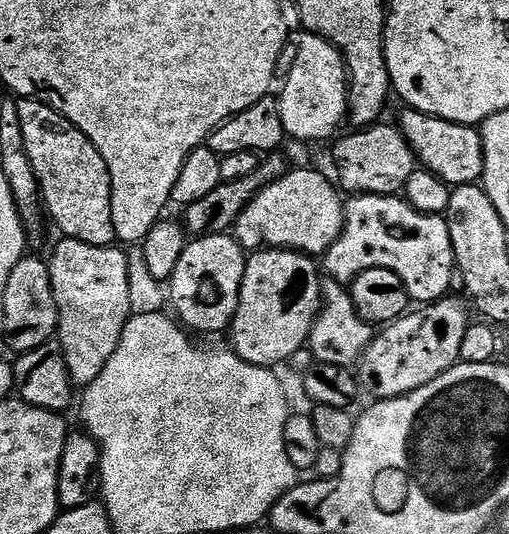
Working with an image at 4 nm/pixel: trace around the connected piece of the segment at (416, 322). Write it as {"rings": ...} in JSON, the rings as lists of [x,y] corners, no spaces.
{"rings":[[[452,298],[428,303],[421,311],[409,310],[373,338],[358,364],[358,382],[367,394],[368,391],[372,394],[373,400],[408,395],[461,362],[462,337],[466,337],[466,329],[470,326],[470,307],[463,298]]]}

